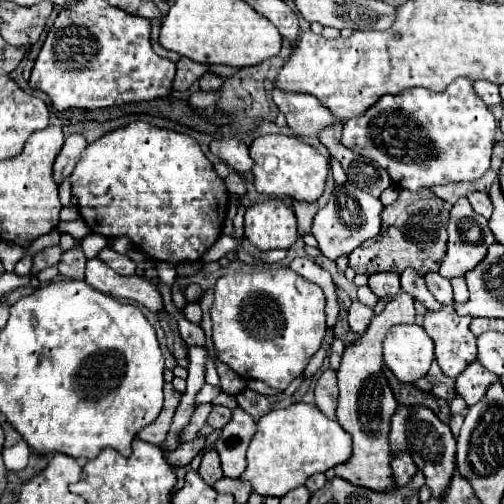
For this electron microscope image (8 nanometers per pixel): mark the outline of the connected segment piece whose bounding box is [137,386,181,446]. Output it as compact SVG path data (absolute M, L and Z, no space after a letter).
M165 386L163 390L165 390L165 404L163 404L163 410L161 410L159 418L157 418L153 424L145 426L145 428L137 434L137 438L145 440L145 442L151 442L151 444L157 444L157 446L163 444L165 434L169 432L169 424L171 424L173 412L175 412L175 408L179 406L179 402L175 402L175 400L181 398L181 392L177 392L173 386Z

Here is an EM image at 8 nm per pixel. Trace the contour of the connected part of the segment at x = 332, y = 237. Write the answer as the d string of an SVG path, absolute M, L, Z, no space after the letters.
M345 182L341 186L335 186L327 206L315 214L311 234L317 238L319 250L327 258L337 260L343 254L351 254L365 240L375 238L381 232L381 210L383 210L383 204L379 198L373 198L361 192L359 188L355 188L353 184Z

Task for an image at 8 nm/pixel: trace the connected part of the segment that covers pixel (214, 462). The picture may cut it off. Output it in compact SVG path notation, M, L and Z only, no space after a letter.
M215 450L205 452L203 462L201 462L201 468L199 468L199 474L201 474L201 478L203 478L209 486L213 486L219 478L223 478L221 462L219 462L219 454L217 454Z

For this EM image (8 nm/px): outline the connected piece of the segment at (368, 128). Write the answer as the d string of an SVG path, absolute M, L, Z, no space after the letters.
M461 78L461 80L453 80L453 84L445 88L445 92L409 88L395 96L393 94L381 96L377 104L373 104L365 114L343 122L341 144L357 152L359 156L375 160L379 166L383 166L397 188L407 188L417 192L439 184L463 182L463 180L473 182L481 178L491 164L495 132L497 132L497 122L489 106L479 98L479 94L473 88L473 82Z

